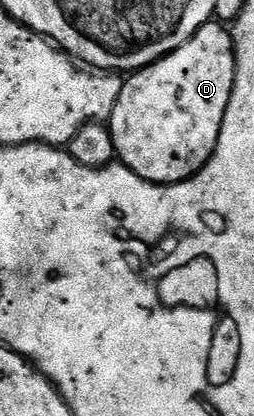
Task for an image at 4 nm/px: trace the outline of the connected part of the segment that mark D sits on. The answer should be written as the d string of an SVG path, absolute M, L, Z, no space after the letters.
M219 21L197 29L192 39L164 59L128 74L109 120L118 162L146 183L180 183L191 179L215 151L234 84L235 40L232 32Z

